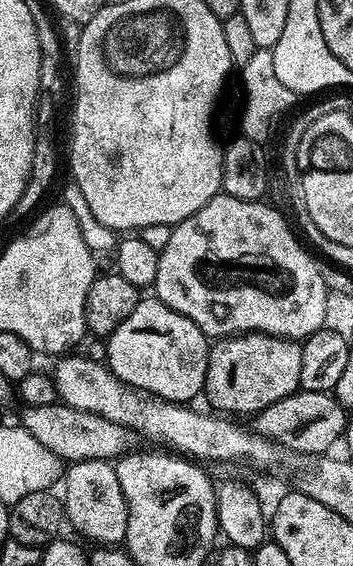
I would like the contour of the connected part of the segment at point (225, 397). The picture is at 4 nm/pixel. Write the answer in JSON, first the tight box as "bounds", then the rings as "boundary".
{"bounds":[204,334,302,416],"boundary":[[[235,334],[219,338],[209,347],[206,356],[206,385],[204,398],[211,402],[215,411],[226,416],[247,414],[253,416],[260,413],[268,404],[276,404],[276,400],[284,400],[284,396],[299,389],[300,356],[302,347],[297,341],[288,338],[277,338],[271,334]]]}

